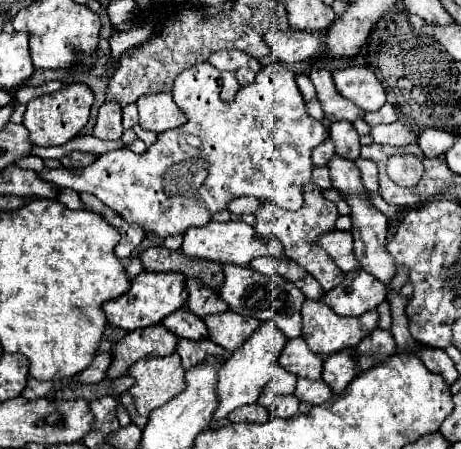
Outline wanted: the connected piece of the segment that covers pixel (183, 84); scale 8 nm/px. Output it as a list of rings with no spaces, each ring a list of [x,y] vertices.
[[[279,61],[261,67],[255,81],[247,87],[241,87],[235,99],[229,103],[219,99],[219,87],[221,75],[213,65],[193,65],[191,69],[183,71],[173,85],[173,99],[181,109],[185,109],[189,119],[181,129],[157,135],[157,141],[141,155],[127,147],[119,151],[107,151],[85,169],[43,169],[39,173],[41,179],[57,187],[75,189],[77,193],[91,193],[115,213],[119,213],[127,223],[141,225],[145,231],[163,239],[169,235],[181,235],[189,227],[207,225],[213,213],[223,211],[229,201],[243,195],[269,199],[283,209],[297,211],[303,205],[303,187],[311,183],[313,175],[311,151],[323,143],[329,133],[321,121],[315,121],[307,113],[305,101],[295,83],[295,73]]]

